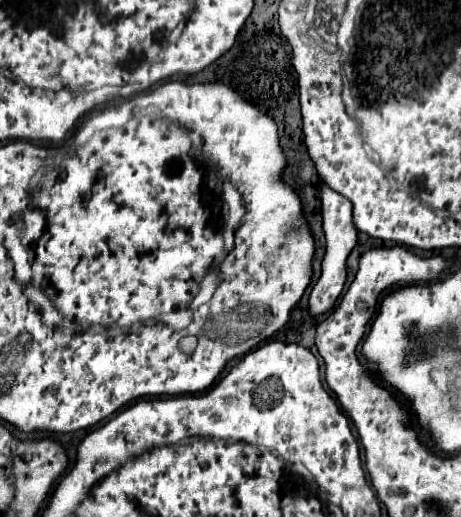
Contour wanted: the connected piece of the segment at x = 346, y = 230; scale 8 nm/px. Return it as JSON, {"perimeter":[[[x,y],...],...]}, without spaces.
{"perimeter":[[[321,184],[319,194],[321,194],[321,216],[323,216],[323,232],[325,232],[325,238],[327,238],[327,248],[325,248],[325,258],[323,258],[323,264],[321,264],[323,266],[321,278],[313,286],[313,292],[311,292],[311,298],[309,298],[309,312],[313,316],[333,310],[337,298],[343,292],[345,280],[347,280],[347,264],[345,264],[347,256],[357,244],[357,228],[353,224],[351,202],[347,198],[343,198],[341,194],[337,194],[335,190],[331,190],[329,186],[325,186],[325,184]]]}

